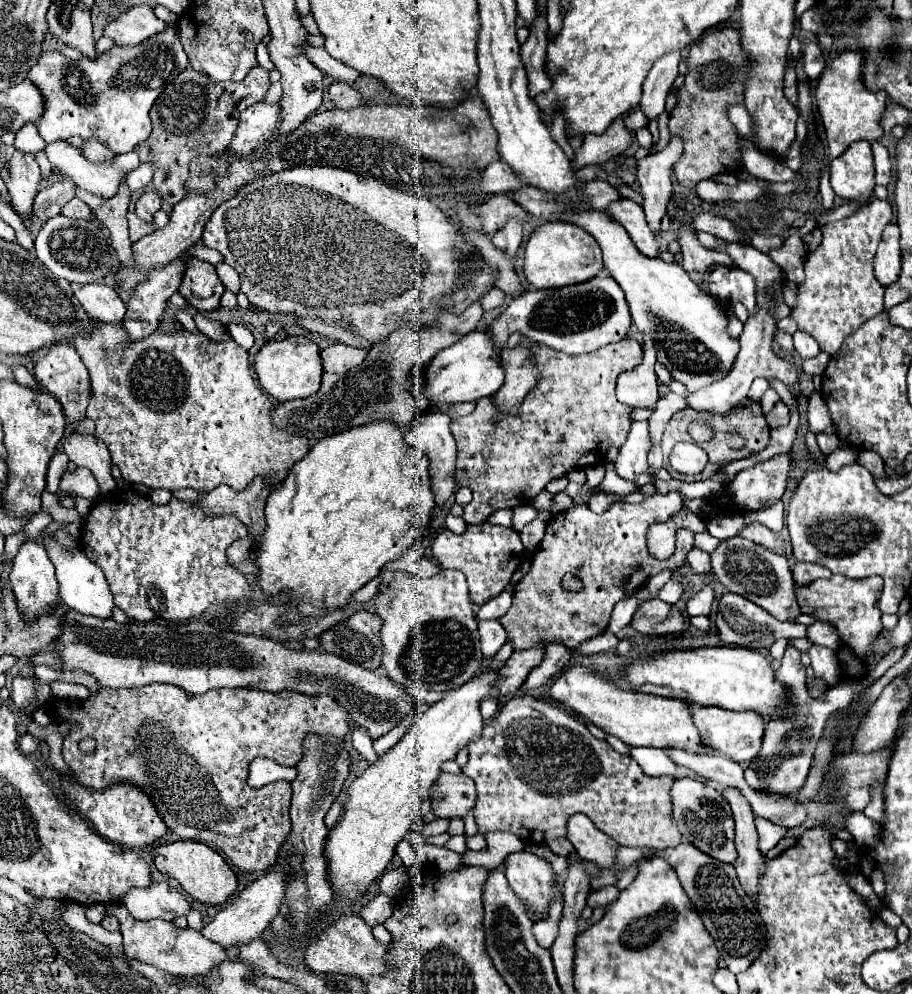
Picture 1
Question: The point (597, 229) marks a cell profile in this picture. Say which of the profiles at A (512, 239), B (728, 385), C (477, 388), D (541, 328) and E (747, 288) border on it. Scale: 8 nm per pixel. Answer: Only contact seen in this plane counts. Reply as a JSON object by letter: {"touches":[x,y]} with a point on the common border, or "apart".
{"A":"apart","B":{"touches":[725,373]},"C":"apart","D":{"touches":[624,295]},"E":{"touches":[712,295]}}

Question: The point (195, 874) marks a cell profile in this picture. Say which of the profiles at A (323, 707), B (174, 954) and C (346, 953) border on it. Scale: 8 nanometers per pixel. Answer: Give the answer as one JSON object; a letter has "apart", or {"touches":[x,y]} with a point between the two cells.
{"A":{"touches":[210,847]},"B":"apart","C":"apart"}

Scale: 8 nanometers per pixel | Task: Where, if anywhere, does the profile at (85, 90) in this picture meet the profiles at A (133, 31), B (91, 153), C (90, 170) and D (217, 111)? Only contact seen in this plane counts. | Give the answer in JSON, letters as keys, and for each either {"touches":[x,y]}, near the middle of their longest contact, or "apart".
{"A":{"touches":[141,41]},"B":{"touches":[101,143]},"C":{"touches":[56,140]},"D":{"touches":[154,102]}}

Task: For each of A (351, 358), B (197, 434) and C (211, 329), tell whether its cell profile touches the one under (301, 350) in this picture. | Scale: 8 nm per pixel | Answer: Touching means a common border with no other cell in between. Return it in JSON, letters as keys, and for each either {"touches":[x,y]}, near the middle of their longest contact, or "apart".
{"A":{"touches":[321,361]},"B":{"touches":[263,390]},"C":"apart"}

